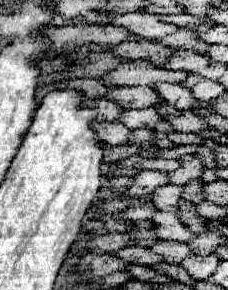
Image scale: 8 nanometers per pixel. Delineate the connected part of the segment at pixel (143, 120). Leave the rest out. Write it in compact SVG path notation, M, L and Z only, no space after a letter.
M143 108L143 110L125 110L117 122L125 124L129 130L135 130L135 128L155 128L155 124L159 122L159 114L155 108Z

